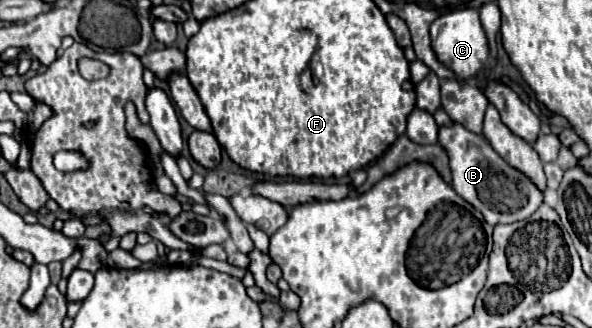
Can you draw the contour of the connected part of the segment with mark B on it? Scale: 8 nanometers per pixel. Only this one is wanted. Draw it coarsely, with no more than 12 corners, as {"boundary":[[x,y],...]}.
{"boundary":[[439,127],[453,189],[489,225],[523,221],[543,191],[481,133]]}

